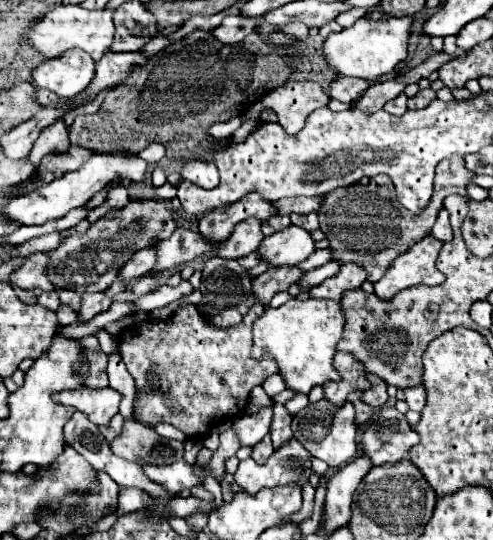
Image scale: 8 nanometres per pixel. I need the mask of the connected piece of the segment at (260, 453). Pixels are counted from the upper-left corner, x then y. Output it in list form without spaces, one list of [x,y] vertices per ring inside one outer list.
[[[266,435],[264,441],[258,443],[258,447],[254,447],[254,451],[252,451],[252,459],[264,463],[264,461],[270,457],[272,451],[274,451],[274,447],[272,447],[272,439],[270,439],[270,435]]]

